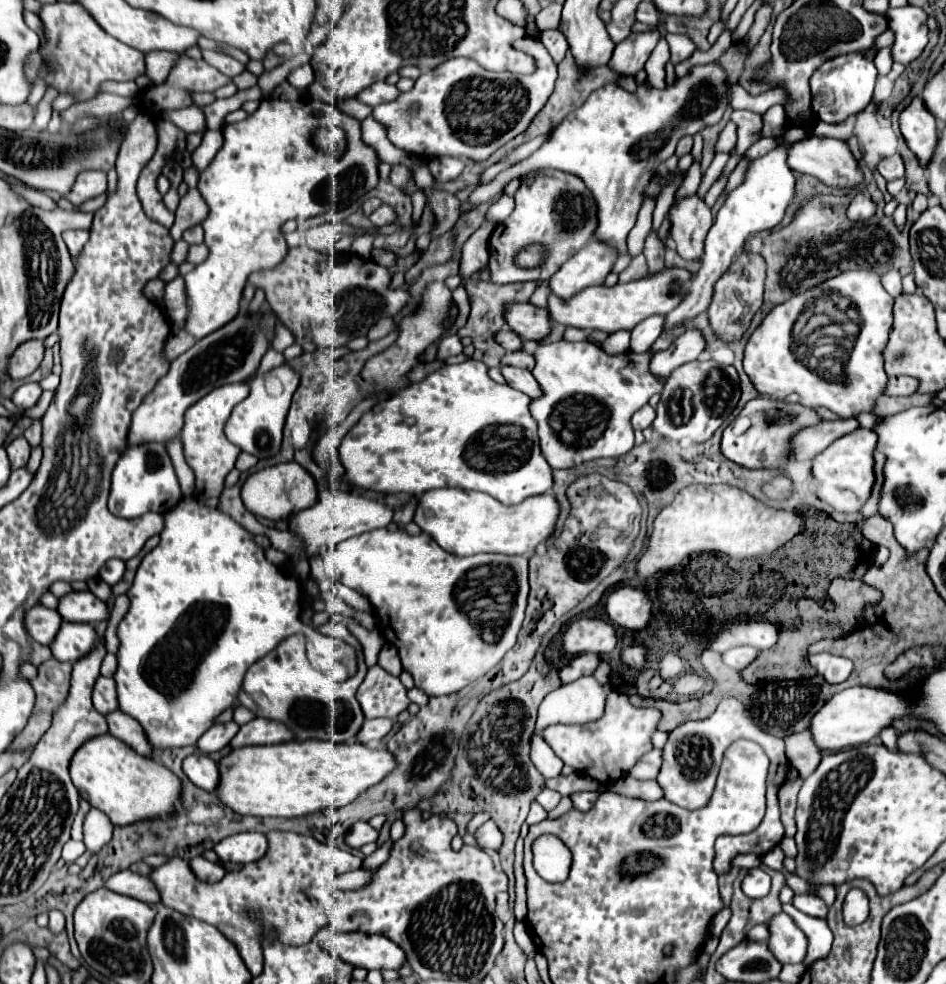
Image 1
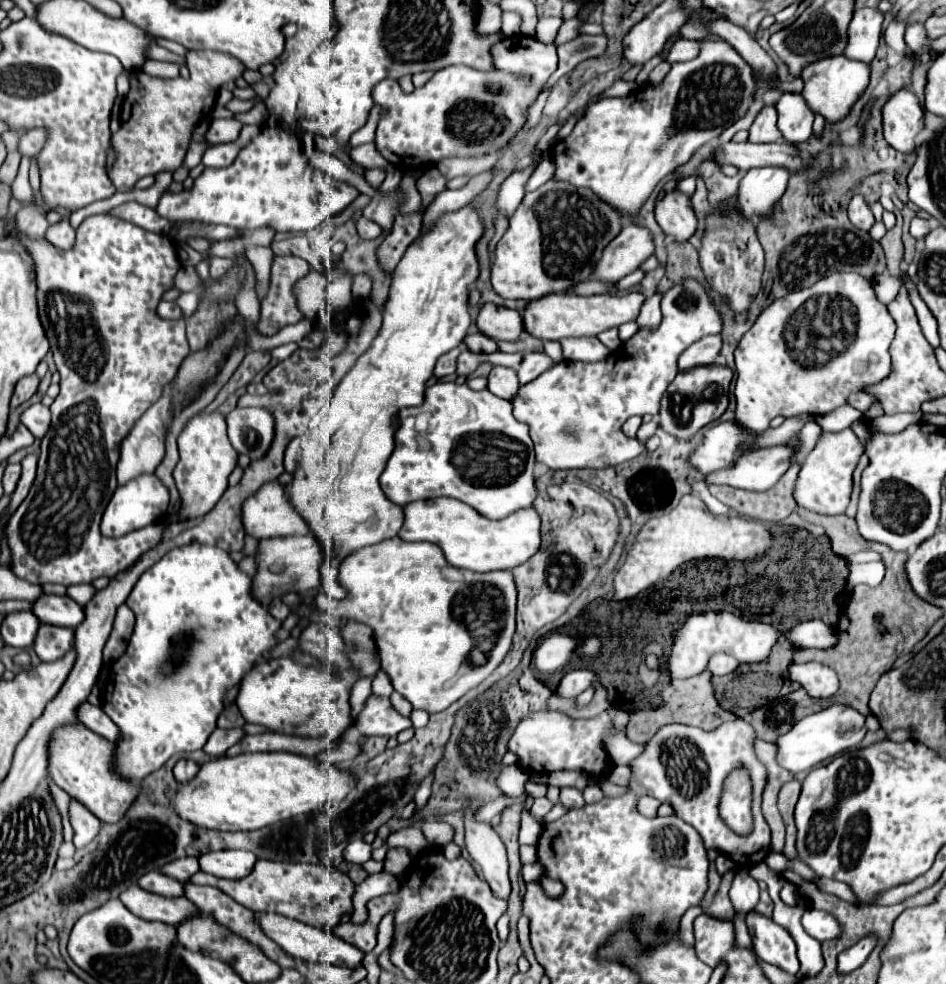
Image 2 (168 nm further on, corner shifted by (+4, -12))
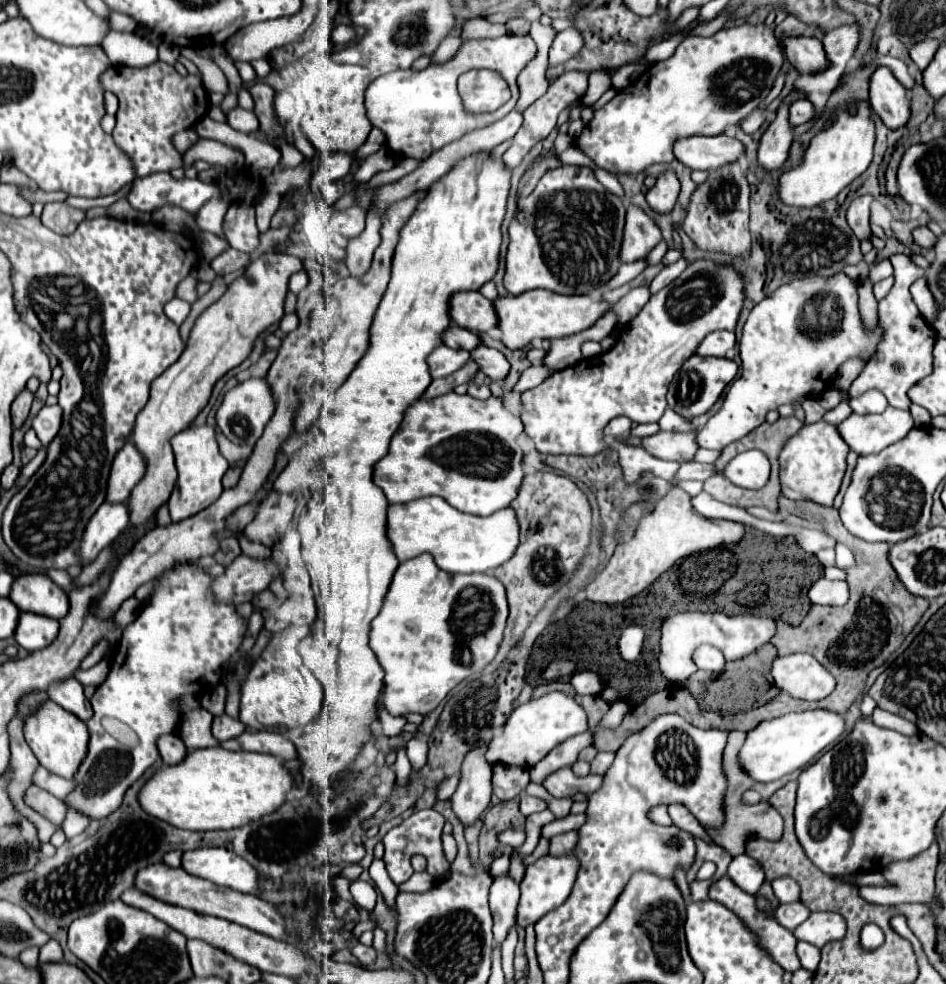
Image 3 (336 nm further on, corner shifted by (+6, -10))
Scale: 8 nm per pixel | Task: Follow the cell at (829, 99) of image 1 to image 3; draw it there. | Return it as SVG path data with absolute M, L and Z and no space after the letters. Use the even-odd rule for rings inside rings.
M787 37L783 39L785 55L799 73L823 73L827 69L827 53L823 43L815 37Z

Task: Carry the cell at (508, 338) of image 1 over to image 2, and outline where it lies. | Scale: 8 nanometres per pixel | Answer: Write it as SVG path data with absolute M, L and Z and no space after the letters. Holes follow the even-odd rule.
M471 331L465 339L463 339L463 345L473 351L473 353L495 353L499 351L497 349L497 343L493 339L489 339L487 335L481 335L479 331Z

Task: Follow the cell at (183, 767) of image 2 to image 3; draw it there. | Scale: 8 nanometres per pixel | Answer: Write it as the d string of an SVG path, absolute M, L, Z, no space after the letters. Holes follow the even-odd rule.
M169 735L169 737L161 737L157 741L157 747L159 747L159 753L165 761L165 765L179 765L185 757L187 757L187 747L185 743L181 741L179 735Z

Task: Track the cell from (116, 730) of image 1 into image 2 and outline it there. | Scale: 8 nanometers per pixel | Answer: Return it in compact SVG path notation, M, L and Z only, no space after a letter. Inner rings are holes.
M87 701L77 707L77 719L79 719L85 727L89 727L91 731L95 731L97 735L103 735L103 737L105 737L107 741L111 741L111 743L115 743L115 741L119 739L117 725L115 725L99 707L95 707L95 705L87 703Z

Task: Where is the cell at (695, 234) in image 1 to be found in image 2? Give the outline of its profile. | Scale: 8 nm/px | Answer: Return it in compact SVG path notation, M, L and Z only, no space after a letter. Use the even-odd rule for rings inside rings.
M677 189L665 193L665 197L655 203L655 219L661 225L663 233L671 235L675 241L689 241L689 237L697 229L697 219L695 219L695 213L691 209L691 199L687 195L683 195L681 191L677 191Z

